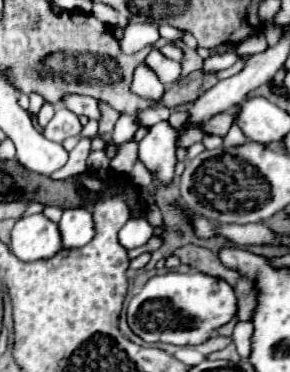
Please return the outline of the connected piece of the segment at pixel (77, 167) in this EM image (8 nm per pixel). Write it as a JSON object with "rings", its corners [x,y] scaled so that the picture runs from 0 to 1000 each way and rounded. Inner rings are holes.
{"rings":[[[279,368],[262,398],[238,411],[238,427],[217,454],[190,460],[169,476],[186,484],[217,484],[297,460],[310,398],[314,376]]]}

